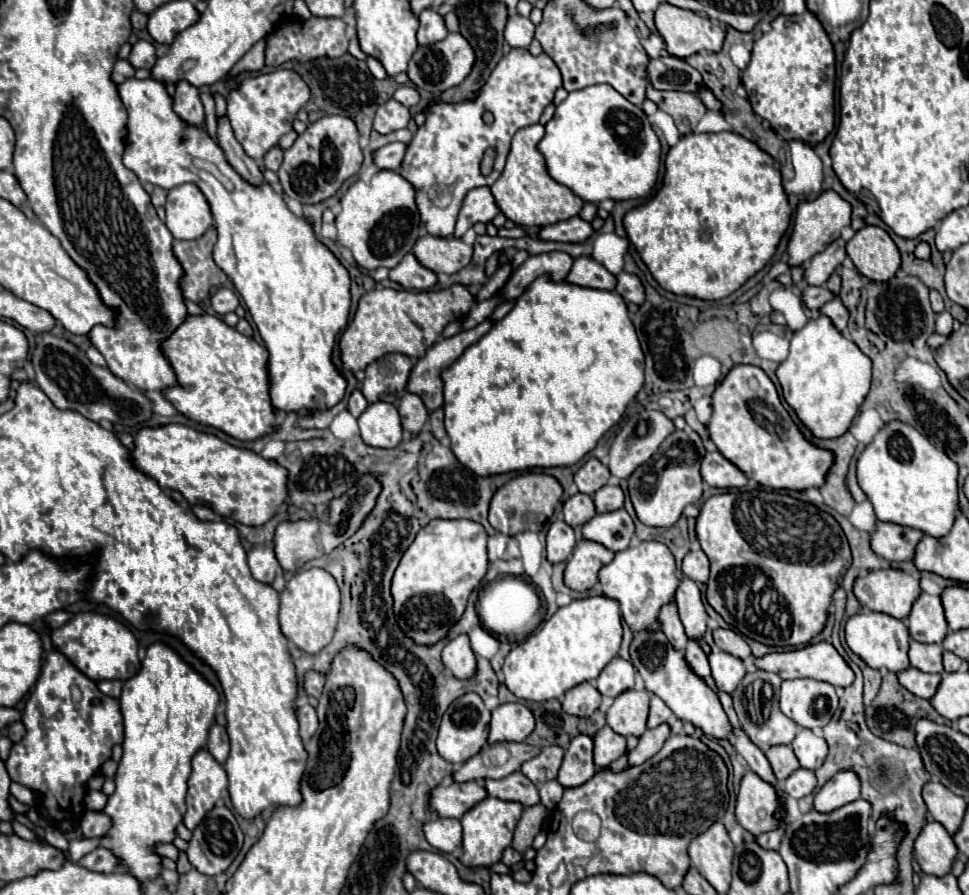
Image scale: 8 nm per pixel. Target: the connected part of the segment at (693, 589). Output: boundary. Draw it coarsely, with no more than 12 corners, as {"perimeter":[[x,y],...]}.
{"perimeter":[[681,575],[675,601],[687,637],[701,643],[707,613],[701,593]]}

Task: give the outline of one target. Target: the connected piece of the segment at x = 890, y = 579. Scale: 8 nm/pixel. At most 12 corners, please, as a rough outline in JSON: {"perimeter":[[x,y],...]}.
{"perimeter":[[899,569],[867,571],[853,593],[863,607],[909,615],[919,581]]}

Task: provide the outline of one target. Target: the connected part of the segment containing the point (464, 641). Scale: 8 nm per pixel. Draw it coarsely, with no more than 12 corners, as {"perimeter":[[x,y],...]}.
{"perimeter":[[467,635],[443,647],[445,667],[459,679],[473,677],[475,655]]}

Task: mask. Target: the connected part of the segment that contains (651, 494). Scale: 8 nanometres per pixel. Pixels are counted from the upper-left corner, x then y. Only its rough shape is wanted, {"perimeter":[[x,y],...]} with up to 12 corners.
{"perimeter":[[671,433],[629,477],[643,525],[669,527],[701,499],[705,447]]}

